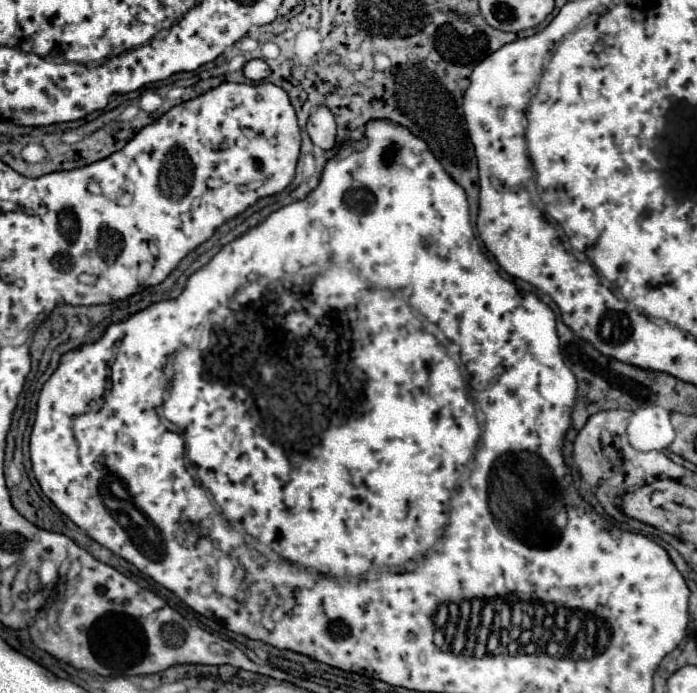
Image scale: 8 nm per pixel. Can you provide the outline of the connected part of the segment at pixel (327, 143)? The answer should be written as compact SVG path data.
M317 106L317 110L309 116L307 132L315 146L321 146L323 150L333 148L335 144L335 118L333 112L327 106Z

